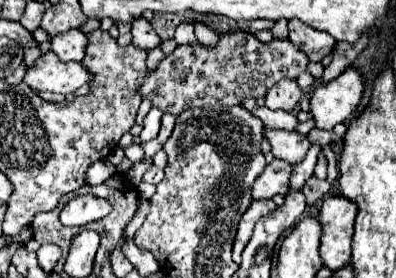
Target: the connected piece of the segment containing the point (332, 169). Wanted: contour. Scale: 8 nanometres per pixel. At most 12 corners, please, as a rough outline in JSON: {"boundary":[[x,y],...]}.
{"boundary":[[330,145],[322,149],[327,160],[327,178],[336,184],[339,177],[338,161]]}

